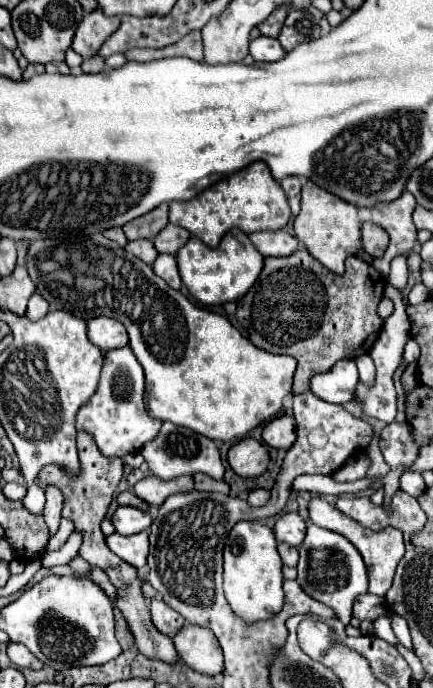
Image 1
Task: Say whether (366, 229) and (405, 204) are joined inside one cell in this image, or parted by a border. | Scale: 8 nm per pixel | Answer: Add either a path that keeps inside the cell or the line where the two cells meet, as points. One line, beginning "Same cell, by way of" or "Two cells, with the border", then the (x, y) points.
Two cells, with the border (368, 219), (378, 224), (378, 227), (384, 228), (389, 233), (390, 238), (385, 253), (381, 257), (374, 259)

